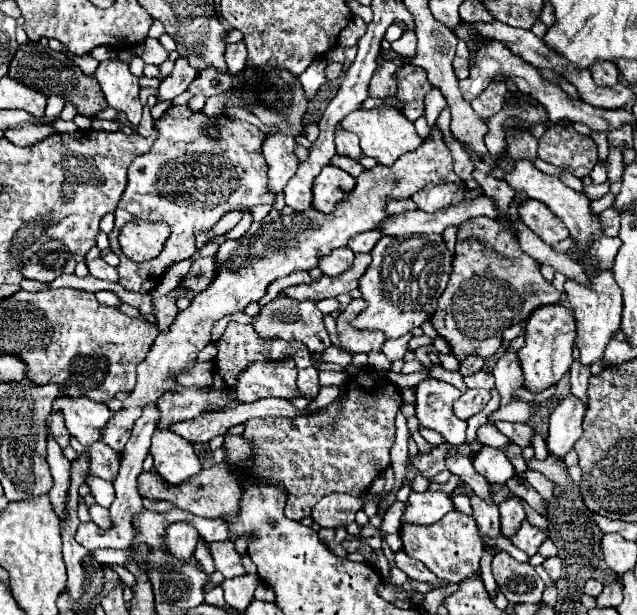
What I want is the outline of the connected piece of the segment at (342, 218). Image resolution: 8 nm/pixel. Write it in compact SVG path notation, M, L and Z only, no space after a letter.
M434 127L432 137L426 139L422 147L402 155L402 159L398 159L394 165L384 167L378 163L376 167L366 169L356 179L356 187L340 203L336 203L332 215L320 213L316 209L306 213L296 213L292 207L284 207L282 211L272 209L262 221L252 223L244 237L236 241L224 241L216 253L216 279L206 291L192 299L188 309L178 313L170 333L160 333L154 339L150 353L138 365L138 383L134 391L122 401L122 409L114 413L112 419L104 425L102 443L118 453L124 451L128 435L134 427L134 421L140 417L144 403L164 395L168 387L178 387L176 381L168 379L168 371L176 371L176 375L180 375L184 367L196 361L196 355L210 343L210 331L218 319L234 315L236 311L244 311L248 303L258 301L266 293L268 283L274 279L286 277L300 269L310 271L318 263L320 255L336 247L346 247L350 237L358 233L376 229L376 223L388 217L384 211L384 203L388 199L408 199L428 183L462 183L460 177L452 171L452 155L444 145L438 127Z

